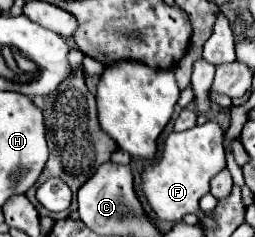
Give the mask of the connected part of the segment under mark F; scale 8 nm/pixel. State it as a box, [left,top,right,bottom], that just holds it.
[141,121,225,221]

